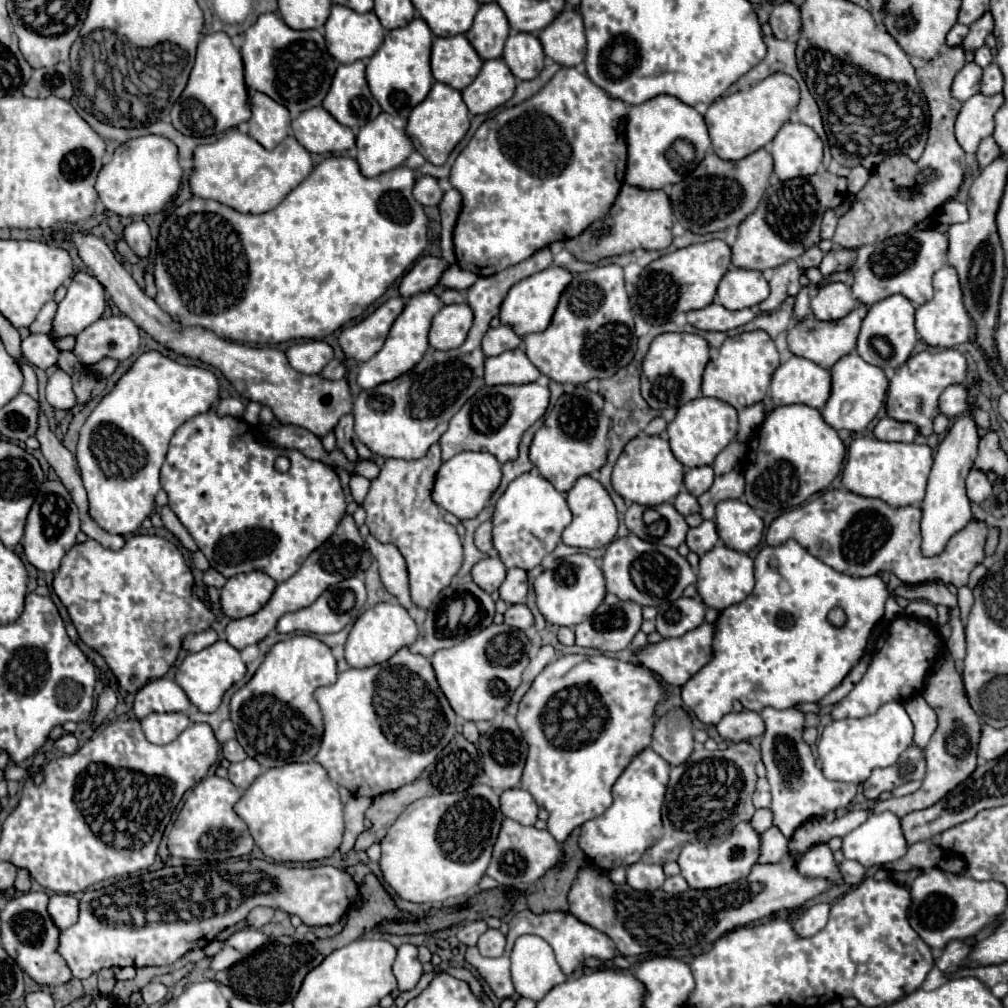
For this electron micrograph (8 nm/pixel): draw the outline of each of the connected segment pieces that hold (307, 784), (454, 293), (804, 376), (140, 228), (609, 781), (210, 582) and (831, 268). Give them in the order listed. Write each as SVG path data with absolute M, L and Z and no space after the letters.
M318 762L306 764L286 764L282 768L270 768L262 776L258 776L252 786L244 792L240 802L234 806L236 814L248 824L250 834L256 846L264 852L264 856L276 862L310 862L332 856L336 848L342 844L344 832L344 816L342 802L336 790L336 784L328 778L326 770Z
M444 288L444 290L440 292L440 300L442 300L442 304L456 304L456 302L464 302L464 296L462 296L462 292L458 292L458 290Z
M792 356L774 372L770 394L774 406L806 404L822 410L830 398L830 384L832 376L828 370L806 358Z
M136 220L130 226L126 226L124 240L128 242L128 246L134 250L134 254L138 258L148 258L150 256L152 236L150 236L150 228L144 220Z
M564 654L534 678L530 690L520 700L516 714L522 736L528 742L522 788L534 796L538 806L550 812L548 832L560 844L576 826L600 816L610 806L612 784L618 780L630 758L650 744L656 720L654 706L664 698L664 690L650 670L608 656Z
M210 568L210 570L204 572L204 584L206 584L206 586L214 586L214 588L220 590L220 588L226 584L226 578L224 578L218 570Z
M832 248L828 254L824 254L824 260L820 264L820 272L824 276L832 274L832 272L844 272L844 270L852 270L856 266L856 250L848 250L848 248Z

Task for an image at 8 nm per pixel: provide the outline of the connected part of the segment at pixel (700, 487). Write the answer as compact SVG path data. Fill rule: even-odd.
M700 466L700 468L692 468L692 470L686 470L686 476L684 476L684 486L690 494L694 496L702 496L714 482L714 470L712 466Z

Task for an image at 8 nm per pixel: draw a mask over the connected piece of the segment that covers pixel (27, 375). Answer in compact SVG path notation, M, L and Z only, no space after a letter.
M22 364L22 372L24 372L24 386L22 386L22 392L30 394L32 398L38 398L38 388L36 388L36 374L30 366Z

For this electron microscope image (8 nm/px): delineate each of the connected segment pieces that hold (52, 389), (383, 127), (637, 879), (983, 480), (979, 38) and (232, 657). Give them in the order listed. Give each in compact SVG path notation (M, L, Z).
M56 368L50 374L48 386L46 386L46 398L56 410L72 410L76 406L76 394L72 388L72 380L64 370Z
M382 112L374 122L360 128L356 136L356 160L364 176L372 178L386 170L398 168L412 154L414 146L406 130L394 126L396 118L398 116Z
M636 862L628 868L628 884L634 890L658 890L666 880L662 866Z
M972 470L966 478L966 490L968 490L968 498L972 502L982 504L992 494L992 482L988 480L988 476L982 470Z
M986 12L978 22L974 22L972 26L970 26L970 32L966 34L966 38L962 40L962 48L964 50L978 50L980 46L984 46L984 40L986 40L986 36L992 32L992 28L994 28L994 20L992 20L992 14L990 12Z
M218 640L212 646L200 650L200 652L188 654L182 660L182 664L178 666L178 670L176 670L176 682L184 688L184 692L190 698L190 702L198 710L202 710L202 712L214 712L220 706L224 692L234 682L242 680L244 674L246 674L246 664L242 662L240 652L234 646L230 646L226 640Z

